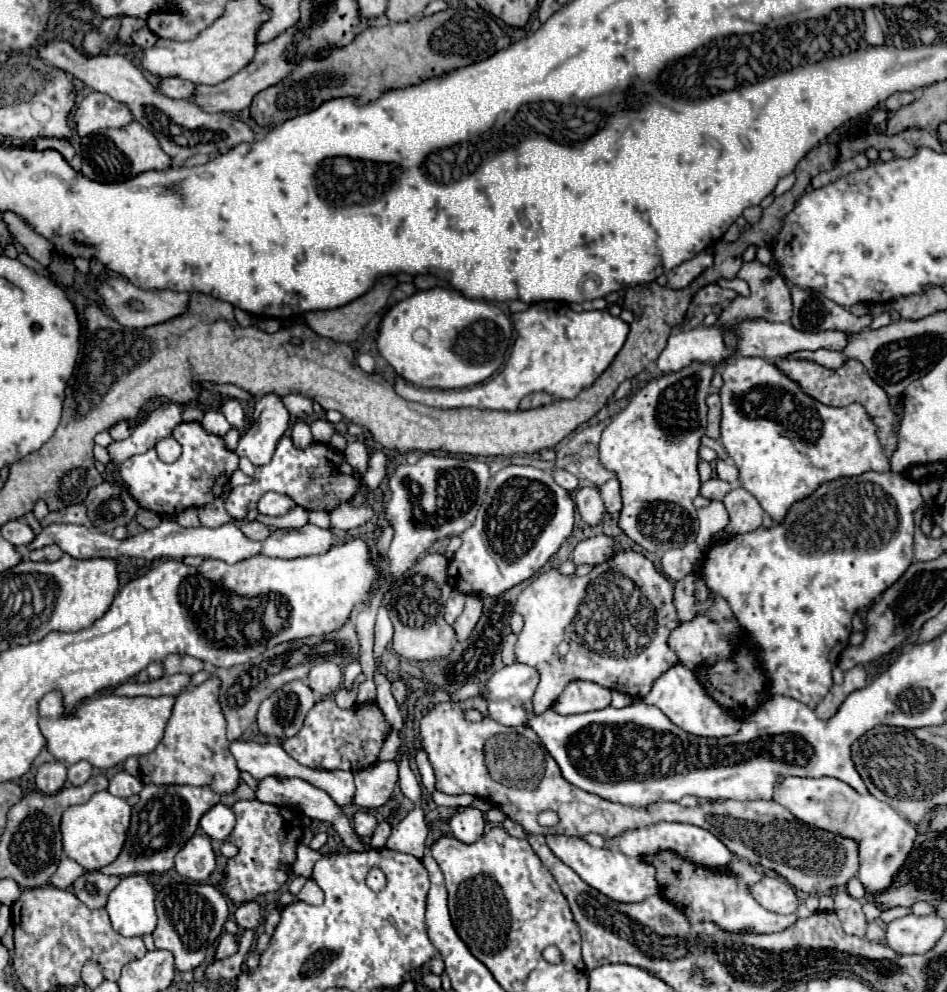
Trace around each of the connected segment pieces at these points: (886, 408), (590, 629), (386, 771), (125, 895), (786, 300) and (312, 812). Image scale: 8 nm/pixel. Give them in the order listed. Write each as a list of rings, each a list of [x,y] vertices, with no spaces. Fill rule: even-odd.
[[[782,358],[780,362],[776,362],[776,366],[788,378],[798,382],[808,396],[820,400],[826,406],[848,406],[852,402],[860,402],[868,410],[868,414],[874,418],[874,422],[878,426],[878,438],[884,444],[888,456],[894,452],[894,448],[898,444],[900,416],[890,408],[886,392],[868,376],[864,364],[860,364],[858,360],[848,360],[842,368],[830,370],[830,368],[824,368],[824,366],[820,366],[816,362],[810,362],[810,360],[788,360],[788,358]]]
[[[620,552],[614,558],[598,564],[588,576],[566,576],[558,570],[548,570],[536,576],[526,590],[518,596],[514,610],[524,618],[524,628],[518,634],[516,642],[516,660],[528,664],[538,670],[540,682],[534,692],[532,704],[534,714],[546,712],[562,690],[572,680],[588,680],[600,684],[608,690],[626,692],[630,696],[644,698],[650,692],[654,680],[664,674],[668,668],[678,664],[676,654],[668,648],[668,634],[676,628],[676,610],[674,610],[674,586],[660,574],[654,564],[638,552]],[[572,596],[578,596],[574,602],[574,618],[572,618]],[[568,642],[570,650],[566,654],[558,652],[558,644]]]
[[[394,760],[376,762],[372,768],[364,768],[364,772],[354,772],[354,782],[354,802],[360,808],[376,810],[386,804],[394,792],[398,782],[398,764]]]
[[[134,874],[122,878],[122,882],[110,892],[106,910],[112,926],[122,936],[144,936],[156,928],[154,886],[146,876]]]
[[[746,262],[742,264],[740,272],[738,272],[738,278],[746,280],[748,286],[750,286],[750,296],[744,298],[744,296],[738,296],[734,298],[726,308],[724,312],[720,314],[720,320],[718,324],[724,324],[724,326],[732,326],[740,320],[746,320],[746,318],[766,318],[766,320],[776,320],[776,322],[790,322],[790,316],[792,316],[792,300],[790,300],[790,290],[786,286],[784,280],[780,280],[780,276],[760,264],[760,262]]]
[[[268,776],[264,780],[260,780],[260,786],[256,790],[256,798],[260,802],[266,802],[266,804],[280,804],[280,806],[288,806],[288,804],[296,804],[300,808],[302,814],[314,818],[314,820],[320,820],[320,822],[326,822],[326,824],[332,824],[332,828],[336,830],[336,834],[342,838],[344,846],[352,852],[362,852],[362,850],[370,850],[370,844],[362,842],[360,836],[354,832],[348,816],[344,814],[344,810],[320,788],[300,780],[300,778],[284,778],[284,780],[276,780],[274,776]]]

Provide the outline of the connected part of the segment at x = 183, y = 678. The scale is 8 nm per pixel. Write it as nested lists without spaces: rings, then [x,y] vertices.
[[[164,674],[158,680],[146,682],[146,684],[138,684],[138,682],[124,682],[120,686],[114,688],[114,694],[118,696],[178,696],[182,690],[186,690],[190,684],[190,676],[188,674],[174,674],[168,676]]]

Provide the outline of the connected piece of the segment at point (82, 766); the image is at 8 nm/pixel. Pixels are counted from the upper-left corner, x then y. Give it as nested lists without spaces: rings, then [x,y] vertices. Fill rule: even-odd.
[[[86,760],[68,766],[68,780],[70,780],[72,786],[84,784],[90,776],[92,776],[92,764],[88,764]]]

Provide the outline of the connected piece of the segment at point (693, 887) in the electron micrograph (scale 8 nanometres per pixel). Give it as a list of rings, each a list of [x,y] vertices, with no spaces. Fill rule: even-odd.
[[[664,850],[658,854],[642,856],[646,864],[656,868],[656,880],[660,884],[660,894],[664,900],[674,904],[690,924],[696,922],[712,922],[724,932],[756,932],[756,934],[772,934],[782,932],[784,928],[792,926],[798,920],[798,914],[776,914],[764,910],[748,892],[752,884],[756,884],[764,874],[752,866],[748,860],[734,856],[728,862],[728,872],[720,868],[706,868],[694,862],[684,860],[676,852]]]

